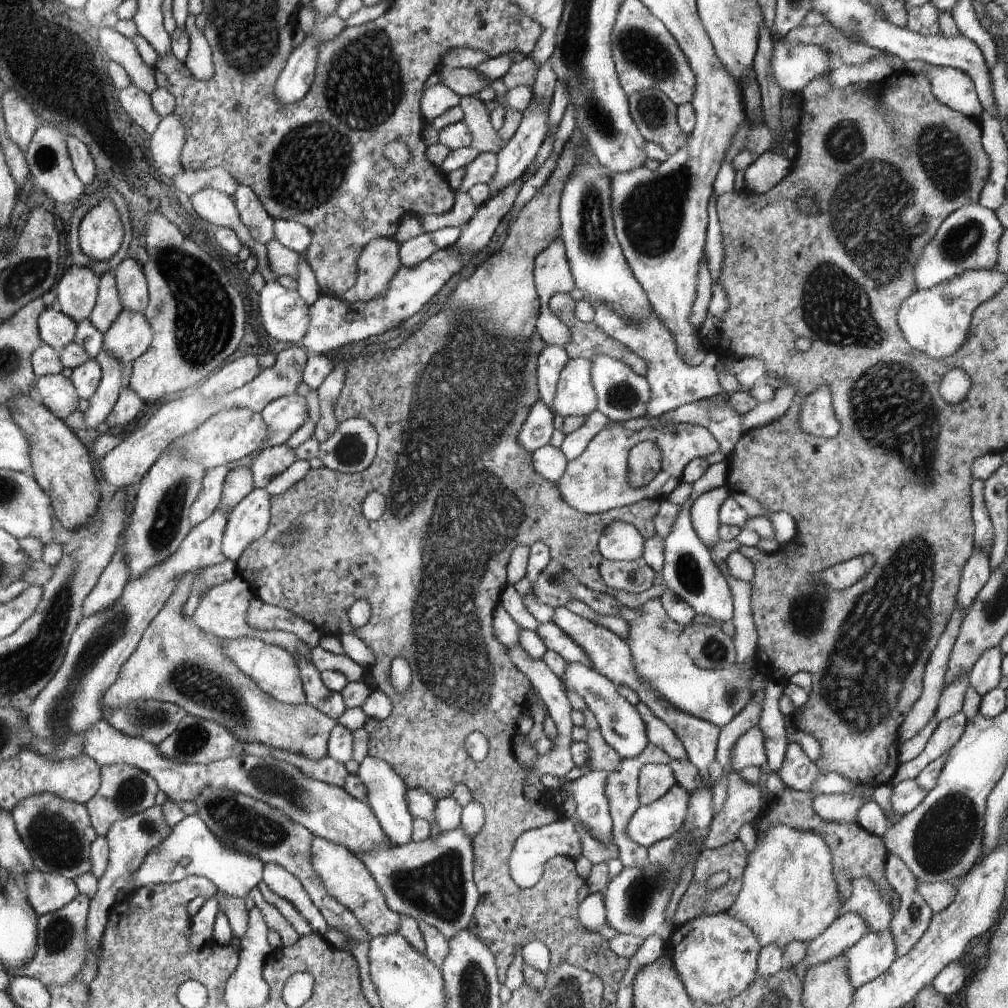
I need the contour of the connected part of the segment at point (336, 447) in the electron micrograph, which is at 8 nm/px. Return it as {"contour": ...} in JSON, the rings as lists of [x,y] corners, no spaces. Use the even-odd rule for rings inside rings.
{"contour":[[[355,418],[347,419],[339,424],[333,436],[319,444],[317,458],[324,466],[332,471],[352,475],[367,470],[370,464],[373,464],[377,452],[377,433],[374,426],[365,419]]]}

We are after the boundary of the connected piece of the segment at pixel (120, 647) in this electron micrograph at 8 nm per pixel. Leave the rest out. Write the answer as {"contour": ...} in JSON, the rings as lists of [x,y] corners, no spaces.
{"contour":[[[218,508],[207,520],[191,528],[180,549],[162,565],[154,566],[141,578],[126,580],[122,596],[111,608],[82,618],[72,634],[58,673],[27,711],[35,738],[26,747],[56,761],[84,753],[79,738],[81,732],[103,718],[102,696],[116,681],[118,672],[135,652],[146,628],[164,607],[179,576],[191,569],[207,568],[227,560],[221,552],[227,514]]]}

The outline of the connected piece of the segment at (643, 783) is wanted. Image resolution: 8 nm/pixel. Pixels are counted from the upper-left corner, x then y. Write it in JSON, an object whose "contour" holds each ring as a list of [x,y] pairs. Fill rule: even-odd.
{"contour":[[[656,763],[645,765],[641,769],[637,789],[640,806],[657,802],[676,784],[677,781],[668,765]]]}

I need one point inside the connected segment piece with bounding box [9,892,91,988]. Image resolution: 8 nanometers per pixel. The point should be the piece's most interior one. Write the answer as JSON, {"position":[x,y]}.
{"position":[61,951]}

